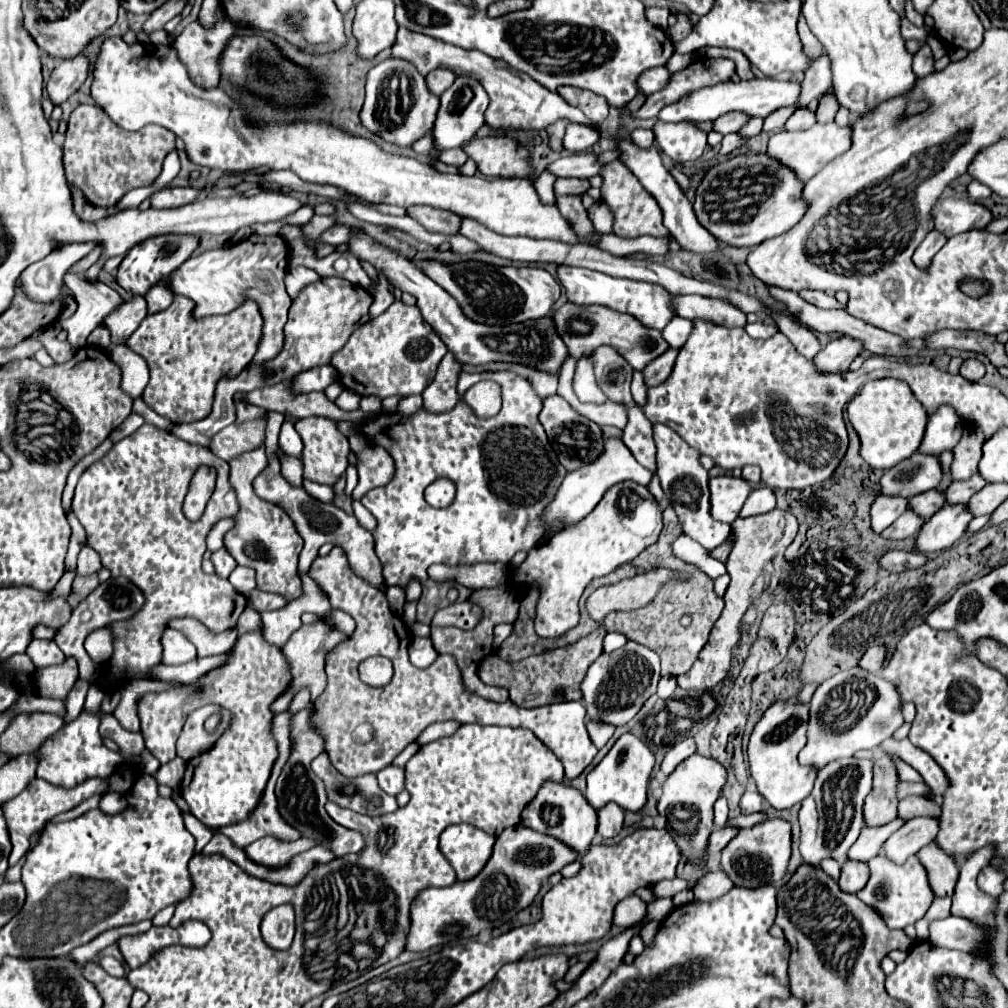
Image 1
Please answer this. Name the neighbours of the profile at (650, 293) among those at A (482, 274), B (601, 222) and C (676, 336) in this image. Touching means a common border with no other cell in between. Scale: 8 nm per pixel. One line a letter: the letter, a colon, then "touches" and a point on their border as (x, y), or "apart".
A: touches (559, 282)
B: apart
C: touches (668, 323)

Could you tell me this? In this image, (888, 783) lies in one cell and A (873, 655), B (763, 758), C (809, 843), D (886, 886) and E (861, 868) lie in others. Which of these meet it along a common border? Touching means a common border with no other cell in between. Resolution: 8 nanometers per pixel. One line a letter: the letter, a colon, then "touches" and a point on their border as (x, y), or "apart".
A: apart
B: apart
C: touches (868, 792)
D: apart
E: apart

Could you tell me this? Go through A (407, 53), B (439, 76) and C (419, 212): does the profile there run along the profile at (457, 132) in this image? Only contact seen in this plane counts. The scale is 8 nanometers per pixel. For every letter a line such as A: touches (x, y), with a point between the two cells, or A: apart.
A: touches (484, 91)
B: touches (448, 87)
C: apart

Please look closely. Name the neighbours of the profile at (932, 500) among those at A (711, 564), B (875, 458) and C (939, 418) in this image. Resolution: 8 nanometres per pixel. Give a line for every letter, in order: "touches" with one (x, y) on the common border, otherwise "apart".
A: apart
B: apart
C: apart

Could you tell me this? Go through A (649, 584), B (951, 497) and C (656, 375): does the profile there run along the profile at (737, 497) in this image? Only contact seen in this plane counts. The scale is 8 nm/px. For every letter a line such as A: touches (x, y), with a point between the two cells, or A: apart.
A: apart
B: apart
C: apart

